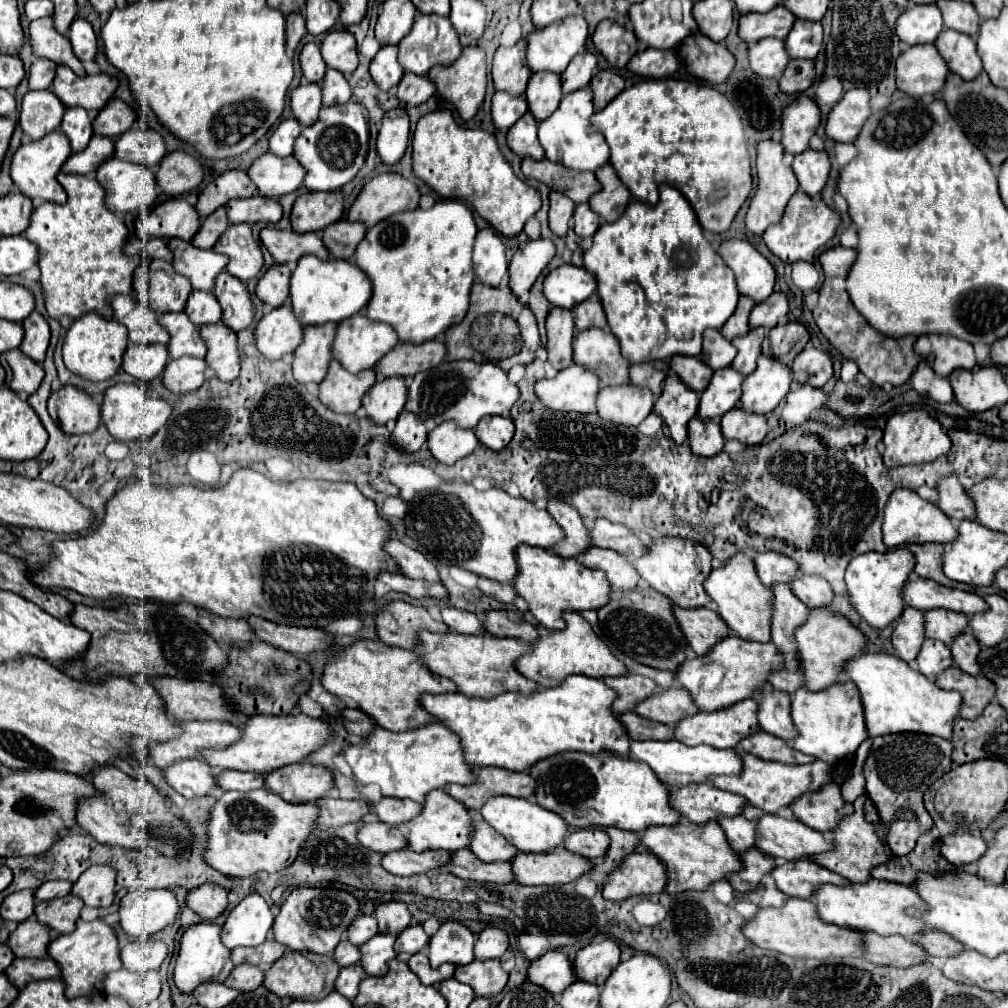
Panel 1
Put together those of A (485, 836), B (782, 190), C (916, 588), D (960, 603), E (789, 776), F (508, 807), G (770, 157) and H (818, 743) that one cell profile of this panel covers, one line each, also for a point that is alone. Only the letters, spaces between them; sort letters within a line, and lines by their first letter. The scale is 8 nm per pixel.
A
B G
C D
E
F
H

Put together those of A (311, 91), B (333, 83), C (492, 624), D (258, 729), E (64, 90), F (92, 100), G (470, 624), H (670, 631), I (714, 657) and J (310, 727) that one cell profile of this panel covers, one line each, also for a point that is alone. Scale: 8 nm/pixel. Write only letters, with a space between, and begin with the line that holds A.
A
B
C
D J
E F
G
H
I

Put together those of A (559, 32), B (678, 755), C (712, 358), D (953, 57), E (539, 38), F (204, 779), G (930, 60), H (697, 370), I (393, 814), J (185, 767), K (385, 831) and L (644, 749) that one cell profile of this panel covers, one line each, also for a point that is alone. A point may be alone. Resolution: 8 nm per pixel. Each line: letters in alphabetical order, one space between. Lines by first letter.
A E
B L
C
D
F J
G
H
I
K

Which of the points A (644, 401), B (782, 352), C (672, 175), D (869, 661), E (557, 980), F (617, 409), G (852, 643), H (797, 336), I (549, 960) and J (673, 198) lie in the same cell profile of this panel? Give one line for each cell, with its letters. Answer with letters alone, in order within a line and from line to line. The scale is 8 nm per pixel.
A F
B H
C
D
E I
G
J

